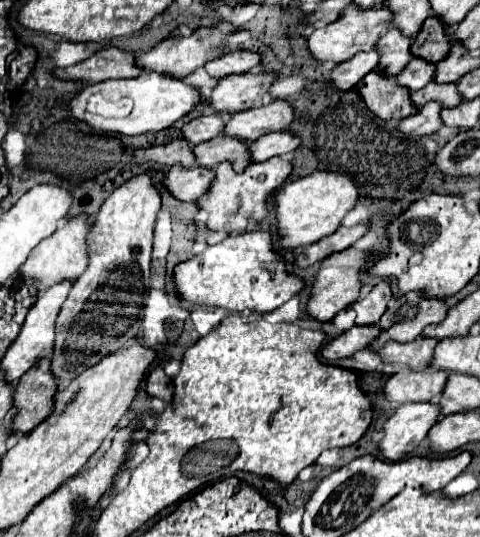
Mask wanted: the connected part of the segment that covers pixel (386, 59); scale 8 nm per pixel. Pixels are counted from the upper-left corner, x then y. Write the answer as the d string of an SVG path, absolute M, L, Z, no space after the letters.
M391 27L377 43L377 49L381 51L381 63L379 67L389 71L389 75L397 75L407 67L407 63L415 57L411 53L411 45L415 41L415 35L403 35L401 29Z

